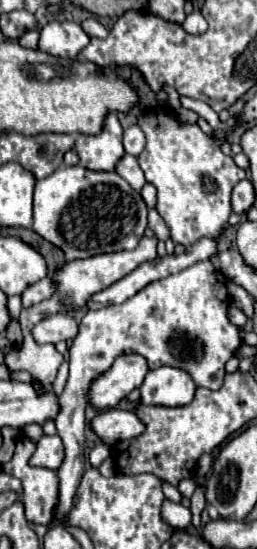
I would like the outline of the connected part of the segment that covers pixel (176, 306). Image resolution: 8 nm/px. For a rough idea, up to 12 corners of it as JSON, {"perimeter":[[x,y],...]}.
{"perimeter":[[212,261],[88,311],[68,349],[54,519],[86,469],[92,381],[124,353],[218,389],[240,347]]}

